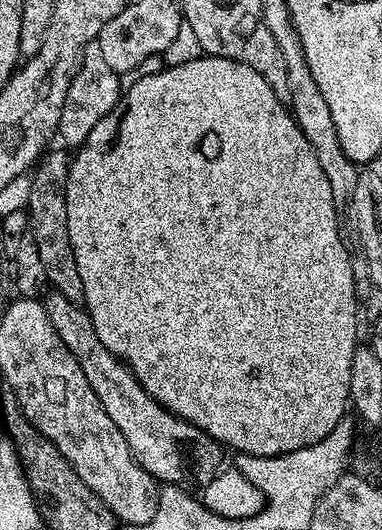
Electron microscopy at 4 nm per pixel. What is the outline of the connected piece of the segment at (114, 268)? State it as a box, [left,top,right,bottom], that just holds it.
[66,56,358,456]

